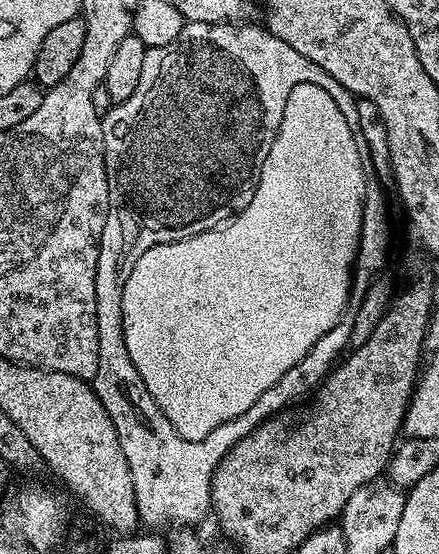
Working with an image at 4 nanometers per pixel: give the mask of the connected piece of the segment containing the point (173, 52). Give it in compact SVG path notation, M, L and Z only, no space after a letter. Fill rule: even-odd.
M192 21L192 22L189 22L189 23L186 23L186 24L183 24L183 26L182 26L182 30L181 30L181 31L180 31L180 33L179 33L179 34L178 34L178 35L176 35L176 39L174 39L174 40L173 40L173 41L171 41L171 42L170 42L170 43L168 43L168 45L167 45L167 46L156 46L156 47L154 47L154 48L147 48L147 51L146 51L146 54L145 54L145 55L144 55L144 67L143 67L143 70L142 70L142 72L141 72L141 74L140 74L140 81L139 81L139 85L138 85L138 86L137 86L137 87L136 87L136 89L135 89L135 90L134 90L134 92L132 92L132 95L131 95L131 97L130 97L130 98L128 98L128 99L125 99L125 100L124 100L124 102L120 102L120 103L118 103L118 104L115 104L115 105L114 105L114 106L113 106L113 107L112 107L112 108L111 108L111 109L109 109L109 110L108 110L108 112L106 112L106 113L105 113L105 115L104 115L104 116L103 116L103 117L102 117L102 134L103 134L103 135L104 135L104 151L105 151L105 152L106 152L106 178L107 178L107 179L108 179L108 219L107 219L107 220L106 220L106 222L105 222L105 223L104 223L104 235L103 235L103 236L102 236L102 238L101 238L101 239L100 239L100 243L99 243L99 244L98 244L98 262L97 262L97 263L96 263L96 323L97 323L97 324L98 324L98 338L99 338L99 339L100 339L100 355L99 355L99 356L98 356L98 370L97 370L97 371L96 371L96 375L95 375L95 376L94 376L94 379L93 379L93 382L92 382L92 388L93 388L93 390L94 390L94 393L95 393L95 395L96 395L96 396L97 396L97 397L98 397L98 398L99 398L99 399L100 399L100 403L104 403L104 411L108 411L108 419L112 419L112 423L113 423L113 424L114 424L114 426L115 426L115 427L116 427L116 435L120 435L120 451L124 451L124 459L128 459L128 471L132 471L132 487L133 487L133 488L134 488L134 494L135 494L135 495L136 495L136 505L137 505L137 507L138 507L138 519L139 519L139 522L141 522L141 524L142 524L142 525L143 525L143 526L145 526L145 525L162 525L162 524L164 524L164 523L165 523L165 521L178 521L178 522L174 522L174 523L181 523L181 524L182 524L182 525L183 525L183 526L186 526L186 527L190 527L190 526L193 526L193 525L194 525L194 524L195 524L195 523L194 523L194 522L193 522L193 521L198 521L198 520L200 520L200 519L201 519L201 517L202 517L202 516L204 516L204 515L205 515L205 513L207 513L207 514L209 514L209 513L210 513L210 512L211 512L211 509L212 509L212 506L211 506L211 503L210 503L210 485L209 485L209 483L207 483L207 481L204 481L204 479L202 479L202 477L200 477L200 475L202 475L202 473L200 473L200 471L196 471L196 453L194 453L194 451L196 451L196 447L190 447L190 441L199 441L199 440L200 440L200 439L204 439L204 438L205 438L205 437L207 437L207 436L208 436L208 435L209 435L209 434L210 434L210 433L211 433L211 432L212 432L212 431L216 431L216 427L220 427L220 423L228 423L228 419L236 419L236 418L237 418L237 417L239 417L239 416L240 416L240 415L244 415L244 411L248 411L248 407L252 407L252 403L256 403L256 399L257 399L257 398L258 398L258 397L259 397L259 396L260 396L260 395L264 395L264 391L268 391L268 390L269 390L269 389L270 389L270 388L271 388L271 387L272 387L272 385L273 385L273 384L275 384L275 383L276 383L276 381L277 381L277 380L279 380L279 379L280 379L280 377L281 377L281 376L282 376L282 375L284 375L284 373L285 373L285 372L286 372L286 371L290 371L290 370L291 370L291 369L292 369L292 367L294 367L294 366L295 366L295 365L297 365L297 364L298 364L298 363L300 363L300 361L301 361L301 360L302 360L302 359L304 359L304 357L305 357L305 356L306 356L306 355L308 355L308 353L309 353L309 351L310 351L310 348L312 348L312 347L313 347L313 345L314 345L314 344L315 344L315 343L316 343L316 341L317 341L317 340L318 340L318 339L320 339L320 337L321 337L321 336L324 336L324 334L325 334L325 333L326 333L326 332L328 332L328 331L331 331L331 330L332 330L332 329L333 329L333 327L334 327L334 325L335 325L335 324L337 324L337 323L338 323L338 322L339 322L339 321L340 321L340 320L341 320L341 318L342 318L342 313L343 313L343 312L345 312L345 310L346 310L346 309L347 309L347 306L348 306L348 302L349 302L349 300L350 300L350 288L351 288L351 278L352 278L352 274L353 274L353 271L354 271L354 269L355 269L355 257L357 257L357 256L358 256L358 242L359 242L359 237L360 237L360 235L361 235L361 227L362 227L362 206L363 206L363 202L364 202L364 201L366 201L366 200L367 200L367 184L368 184L368 177L366 177L366 173L365 173L365 171L364 171L364 170L362 170L362 153L361 153L361 151L360 151L360 150L358 150L358 145L359 145L359 146L360 146L360 141L359 141L359 138L358 138L358 137L357 137L357 136L356 136L356 133L355 133L355 130L354 130L354 129L353 129L353 128L352 128L352 127L354 127L354 126L357 126L357 124L358 124L358 117L357 117L357 100L355 100L355 98L354 98L354 97L353 97L353 96L352 96L352 94L351 94L351 93L350 93L350 92L349 92L349 91L347 91L347 89L345 89L345 87L343 87L343 86L342 86L342 85L341 85L341 84L340 84L340 83L336 83L336 79L332 79L332 75L328 75L328 74L327 74L327 73L325 73L325 71L324 71L324 70L323 70L323 69L321 69L321 68L320 68L320 67L316 67L316 63L312 63L312 62L311 62L311 61L309 61L309 60L308 60L308 59L304 59L304 55L300 55L300 51L296 51L296 50L295 50L295 49L293 49L293 48L292 48L292 47L288 47L288 43L284 43L284 39L280 39L280 38L279 38L279 37L277 37L277 36L276 36L276 35L272 35L272 34L271 34L271 33L270 33L270 30L269 30L269 29L267 29L267 28L265 28L265 27L259 27L259 29L257 29L257 27L256 27L256 26L254 26L254 25L246 25L246 24L247 24L247 23L219 23L219 24L216 24L216 25L213 25L213 24L212 24L212 23L204 23L204 22L203 22L203 21ZM249 201L251 201L251 203L252 203L252 204L254 204L254 205L258 205L258 204L260 204L260 203L261 203L261 201L263 201L263 203L264 203L264 204L266 204L266 205L267 205L267 207L268 207L268 208L270 208L270 209L278 209L278 208L280 208L280 207L281 207L281 205L282 205L282 204L286 204L286 209L287 209L287 211L288 211L288 212L290 212L290 217L249 217L249 215L248 215L248 214L246 214L246 213L244 213L244 214L242 214L242 213L238 213L238 212L240 212L240 211L241 211L241 209L242 209L242 208L244 208L244 207L245 207L245 205L246 205L246 204L248 204L248 203L249 203ZM233 213L238 213L238 214L236 214L236 215L235 215L235 217L234 217L234 218L232 218L232 219L231 219L231 221L230 221L230 222L228 222L228 223L227 223L227 225L222 225L222 226L220 226L220 227L219 227L219 229L214 229L214 228L216 228L216 227L217 227L217 225L218 225L218 224L220 224L220 223L221 223L221 221L226 221L226 220L228 220L228 219L229 219L229 217L230 217L230 216L232 216L232 215L233 215ZM184 447L188 447L188 459L186 459L186 465L188 465L188 467L186 467L186 471L184 471Z

